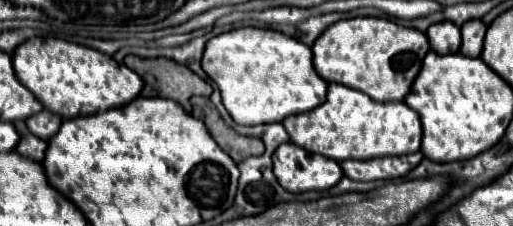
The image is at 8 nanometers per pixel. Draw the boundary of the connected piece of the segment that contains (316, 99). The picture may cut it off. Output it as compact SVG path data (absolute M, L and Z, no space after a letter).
M239 28L211 38L203 54L203 70L217 84L223 98L223 106L227 108L231 118L243 126L281 122L291 114L309 112L323 104L327 94L327 82L313 68L311 48L277 30Z

